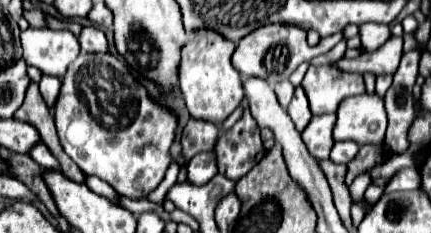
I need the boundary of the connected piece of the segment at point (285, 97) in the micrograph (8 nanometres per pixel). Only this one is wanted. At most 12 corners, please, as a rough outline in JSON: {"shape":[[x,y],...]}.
{"shape":[[287,79],[275,85],[275,95],[283,107],[291,103],[293,85]]}

